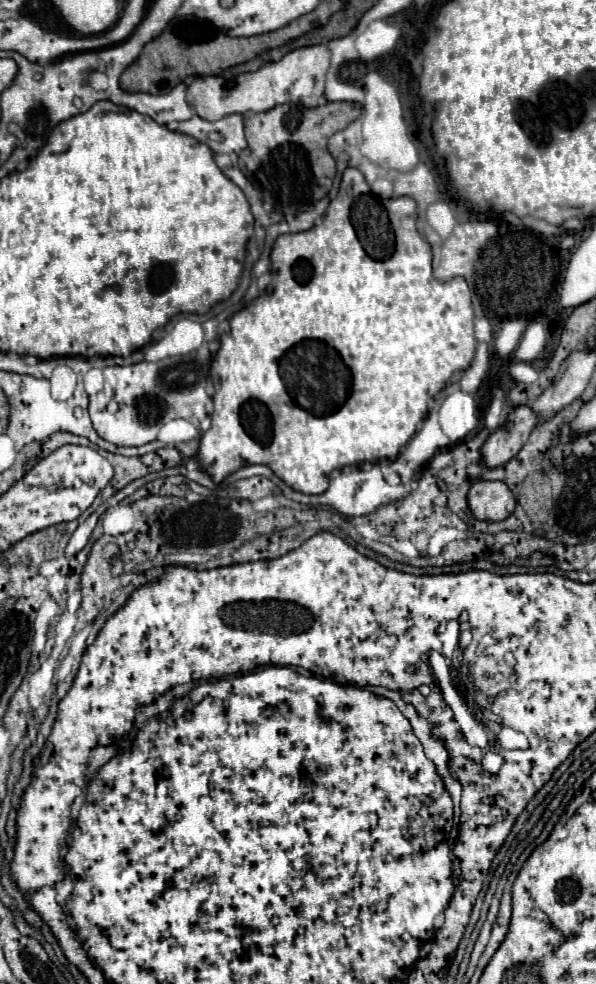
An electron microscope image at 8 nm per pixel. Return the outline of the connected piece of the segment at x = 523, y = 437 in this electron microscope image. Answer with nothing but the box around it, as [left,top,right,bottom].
[482,406,538,468]

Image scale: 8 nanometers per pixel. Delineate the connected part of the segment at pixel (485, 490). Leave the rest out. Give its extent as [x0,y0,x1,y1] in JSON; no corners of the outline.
[468,480,516,520]

